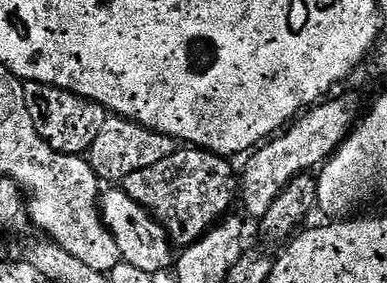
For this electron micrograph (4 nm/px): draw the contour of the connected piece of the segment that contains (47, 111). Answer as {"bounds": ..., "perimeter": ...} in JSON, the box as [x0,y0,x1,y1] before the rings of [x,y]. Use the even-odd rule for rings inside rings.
{"bounds":[26,80,109,155],"perimeter":[[[41,80],[28,90],[26,104],[35,130],[46,140],[50,149],[60,154],[84,155],[88,153],[99,130],[109,117],[109,105],[105,102],[93,102],[81,95],[76,88],[71,90],[50,85]]]}

